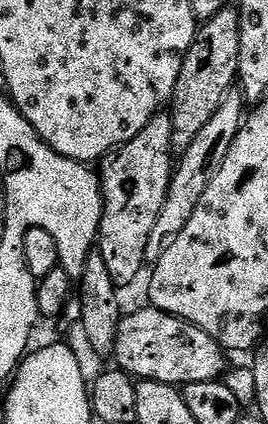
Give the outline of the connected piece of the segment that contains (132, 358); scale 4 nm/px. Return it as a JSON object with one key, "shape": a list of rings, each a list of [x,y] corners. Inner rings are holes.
{"shape":[[[144,305],[140,311],[135,311],[132,315],[124,314],[119,320],[113,359],[114,362],[119,362],[116,363],[118,370],[127,372],[136,380],[161,381],[165,385],[180,389],[197,381],[219,381],[226,376],[229,370],[226,357],[228,358],[225,348],[216,339],[209,337],[209,333],[205,333],[205,329],[197,329],[197,325],[173,317],[164,311],[158,311],[153,306]]]}

